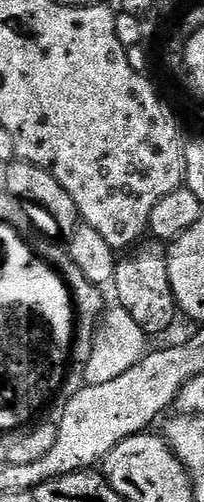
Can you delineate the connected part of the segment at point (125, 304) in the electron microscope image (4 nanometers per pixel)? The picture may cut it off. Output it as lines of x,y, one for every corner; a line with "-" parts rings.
148,239
134,247
116,263
113,287
120,307
126,309
147,336
165,333
173,324
179,309
172,296
168,278
168,247
164,241

